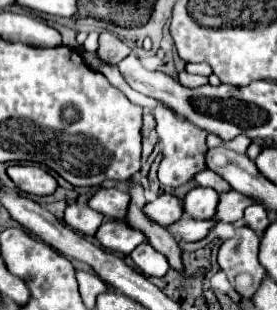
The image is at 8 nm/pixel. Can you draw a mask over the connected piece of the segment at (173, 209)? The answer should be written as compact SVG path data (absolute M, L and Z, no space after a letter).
M159 195L155 201L145 205L147 217L151 217L155 223L169 227L183 215L183 201L175 195Z

